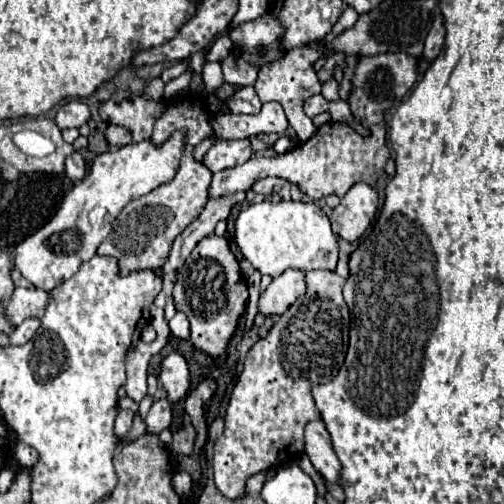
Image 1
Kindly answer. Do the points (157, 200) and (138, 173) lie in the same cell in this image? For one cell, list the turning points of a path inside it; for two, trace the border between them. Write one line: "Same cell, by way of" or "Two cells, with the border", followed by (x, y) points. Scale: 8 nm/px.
Two cells, with the border (119, 215), (129, 202), (133, 202), (133, 200), (137, 200), (141, 196), (146, 196), (155, 188), (168, 184), (173, 180), (177, 175), (180, 163)

